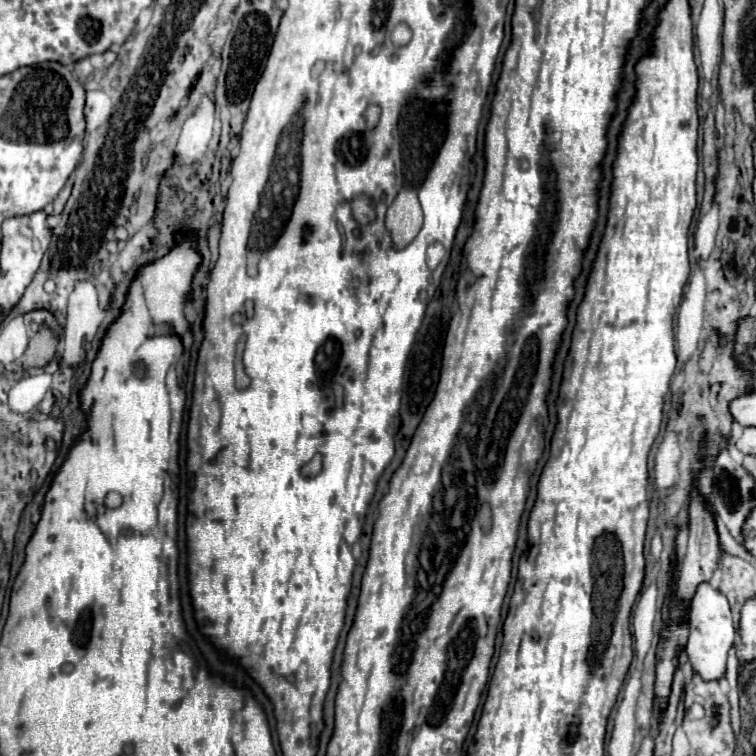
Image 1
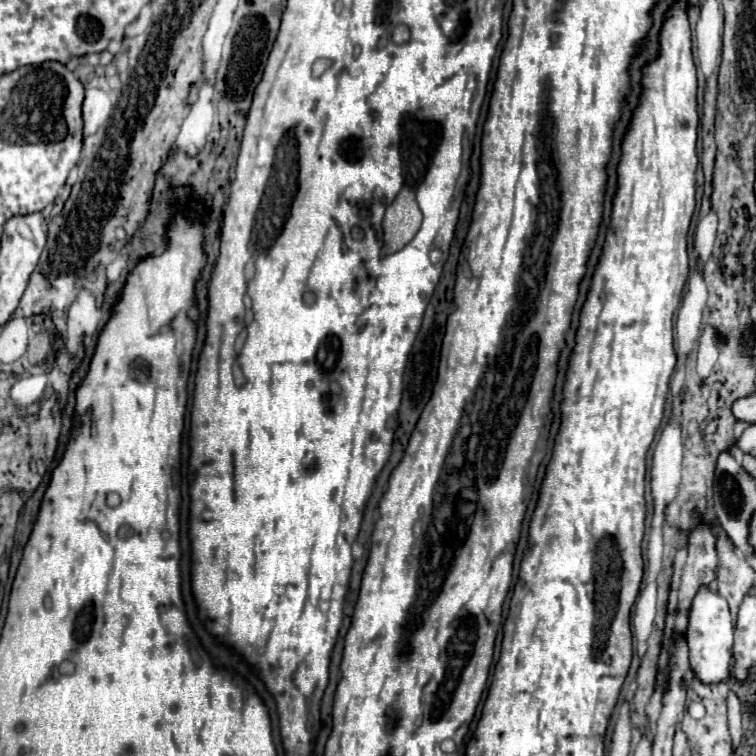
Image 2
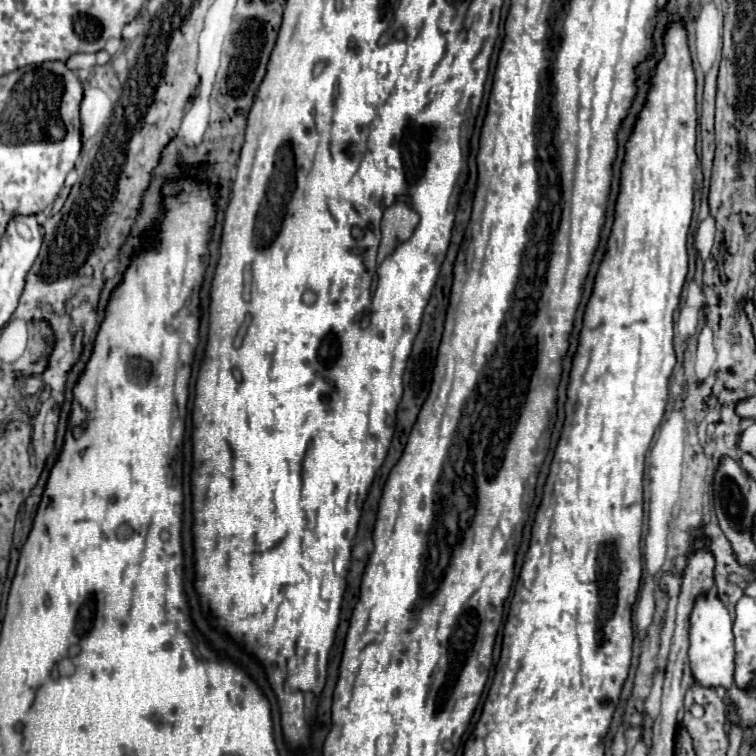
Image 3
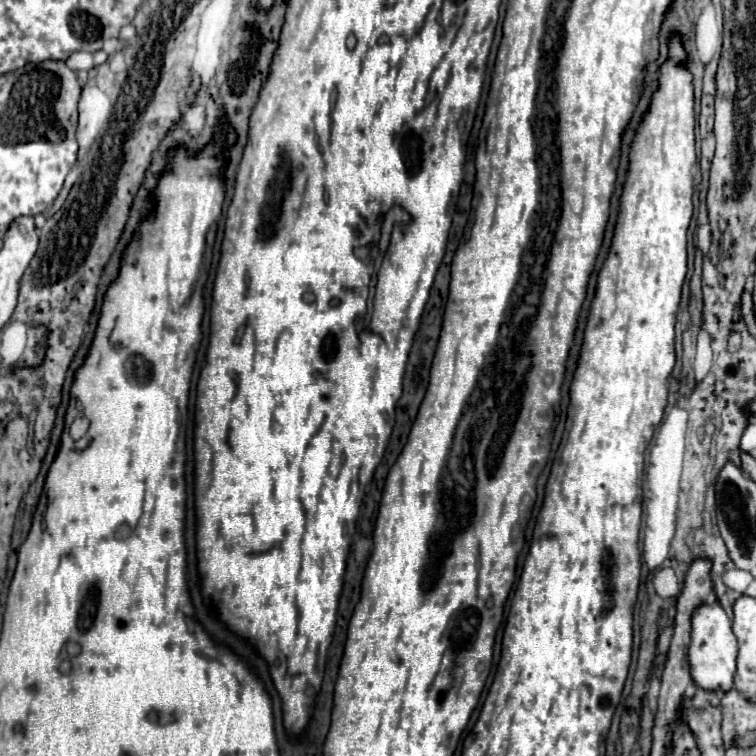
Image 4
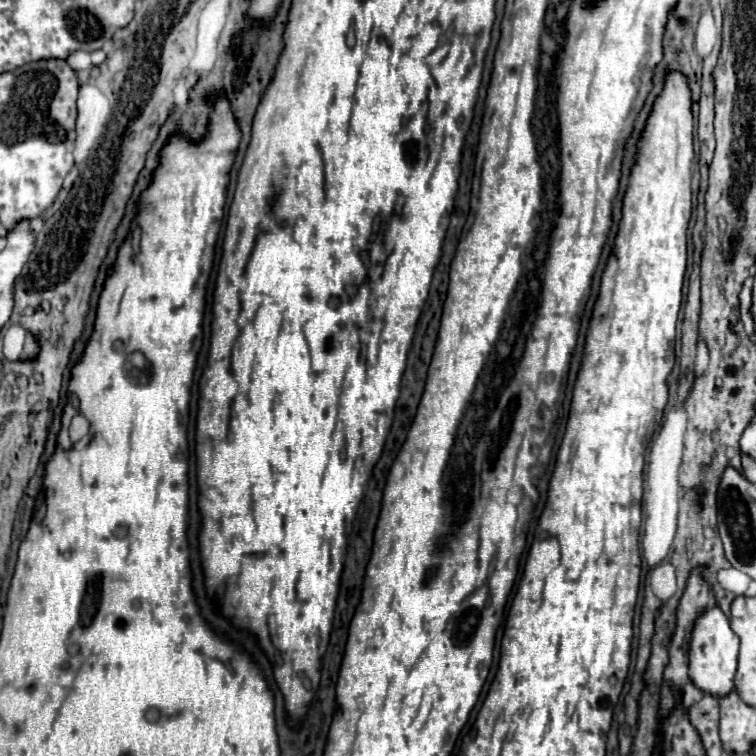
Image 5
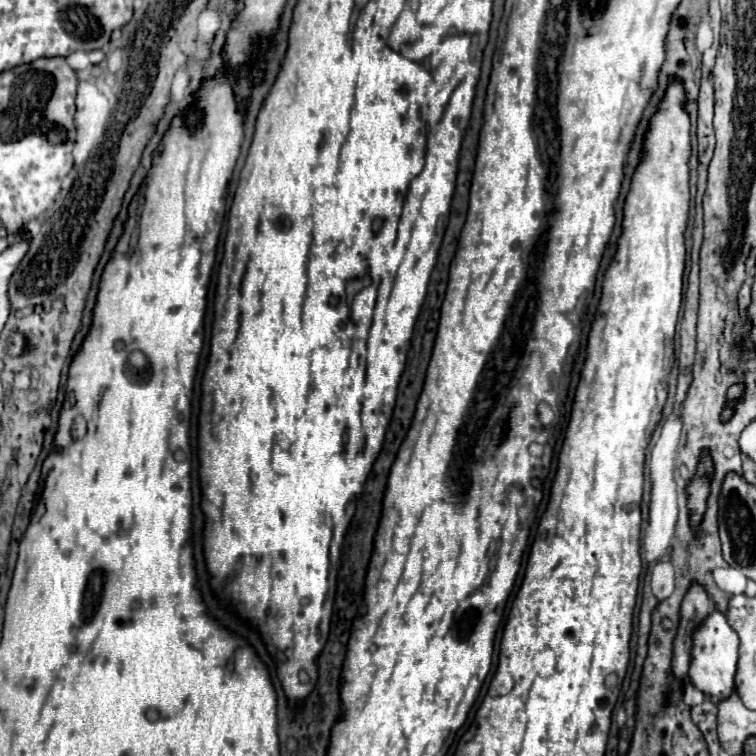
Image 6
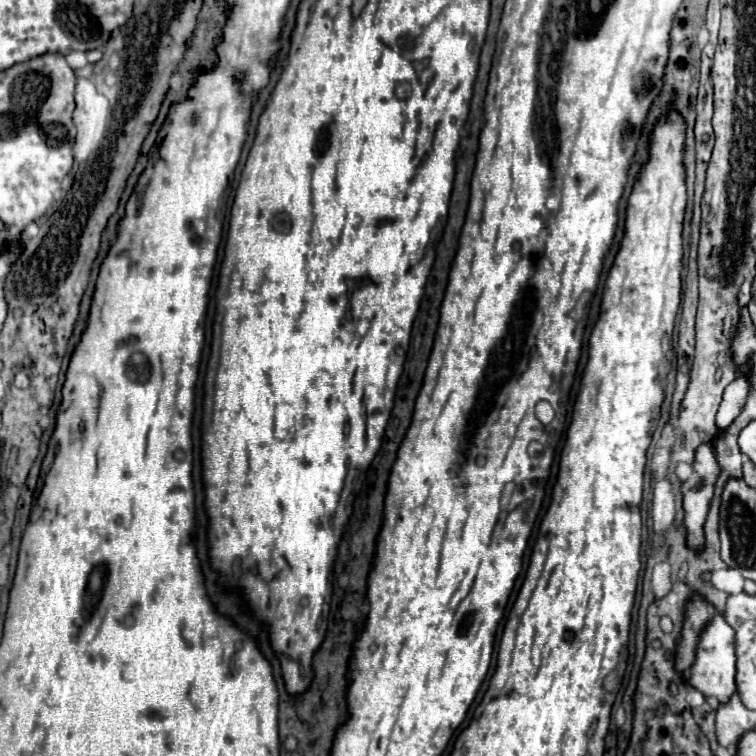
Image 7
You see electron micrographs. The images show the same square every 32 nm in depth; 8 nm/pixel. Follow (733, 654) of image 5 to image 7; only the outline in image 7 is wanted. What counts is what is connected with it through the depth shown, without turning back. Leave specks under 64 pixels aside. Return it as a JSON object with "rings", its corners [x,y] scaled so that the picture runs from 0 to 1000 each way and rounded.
{"rings":[[[944,815],[926,841],[926,852],[921,860],[921,881],[913,884],[913,907],[929,915],[934,923],[947,923],[952,931],[963,929],[974,915],[971,902],[974,889],[974,865],[971,865],[971,833],[960,825],[955,815]]]}

